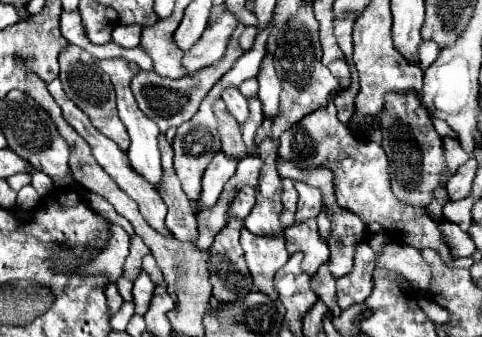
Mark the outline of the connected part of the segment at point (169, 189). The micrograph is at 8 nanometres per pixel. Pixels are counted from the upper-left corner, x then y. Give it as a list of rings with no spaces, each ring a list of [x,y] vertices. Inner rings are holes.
[[[159,135],[159,149],[161,149],[161,163],[163,163],[163,181],[159,185],[159,193],[161,193],[161,199],[163,203],[167,205],[167,217],[165,217],[165,225],[169,229],[169,233],[179,239],[179,241],[193,241],[197,237],[197,225],[195,225],[195,211],[193,211],[193,201],[187,199],[187,195],[181,188],[181,183],[175,175],[175,169],[173,169],[173,149],[171,149],[171,143],[165,141],[165,135]]]

